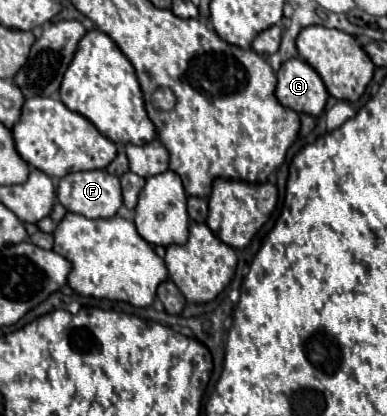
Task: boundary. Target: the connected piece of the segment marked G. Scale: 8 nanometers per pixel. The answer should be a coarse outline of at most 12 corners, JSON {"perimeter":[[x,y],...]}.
{"perimeter":[[300,57],[278,69],[276,99],[298,113],[324,113],[328,91]]}

